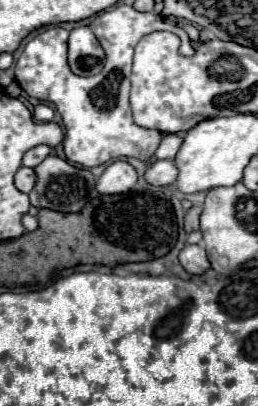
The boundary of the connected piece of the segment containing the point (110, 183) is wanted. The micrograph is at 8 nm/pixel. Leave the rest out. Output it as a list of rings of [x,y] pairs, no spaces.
[[[115,161],[97,179],[95,189],[101,195],[125,195],[125,193],[131,193],[131,181],[135,189],[139,181],[139,173],[135,171],[135,167],[131,167],[127,161]]]

